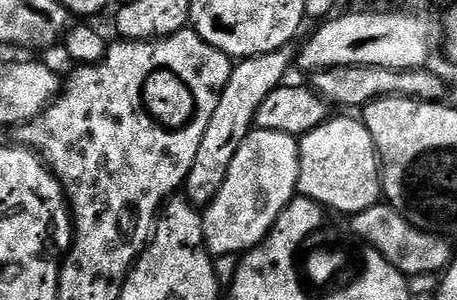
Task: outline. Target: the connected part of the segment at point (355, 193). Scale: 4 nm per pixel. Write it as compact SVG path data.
M342 116L346 118L331 117L312 132L301 135L298 143L298 188L297 193L304 198L311 198L323 208L331 206L339 210L345 216L353 216L379 205L383 197L382 171L378 161L378 149L374 147L372 136L368 132L365 121L354 119L354 116Z

